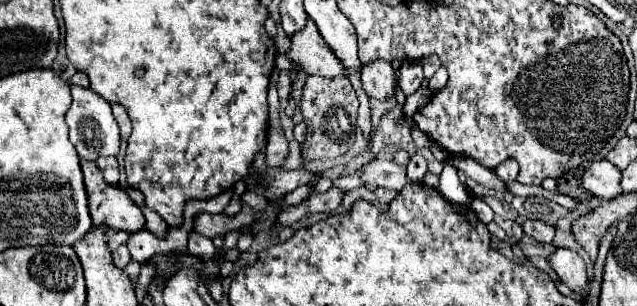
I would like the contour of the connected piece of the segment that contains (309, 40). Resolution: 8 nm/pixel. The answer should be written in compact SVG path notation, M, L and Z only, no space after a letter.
M308 18L306 26L292 36L290 50L276 56L276 68L286 72L290 80L294 80L294 74L316 74L324 78L344 76L342 64L338 64L338 58L326 48L312 18Z

